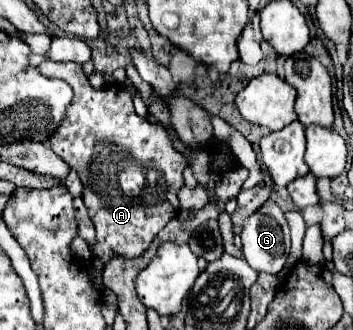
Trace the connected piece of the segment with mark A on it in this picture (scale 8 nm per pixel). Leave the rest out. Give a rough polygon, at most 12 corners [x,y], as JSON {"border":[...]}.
{"border":[[117,84],[73,88],[49,146],[81,172],[95,254],[141,256],[187,160]]}

